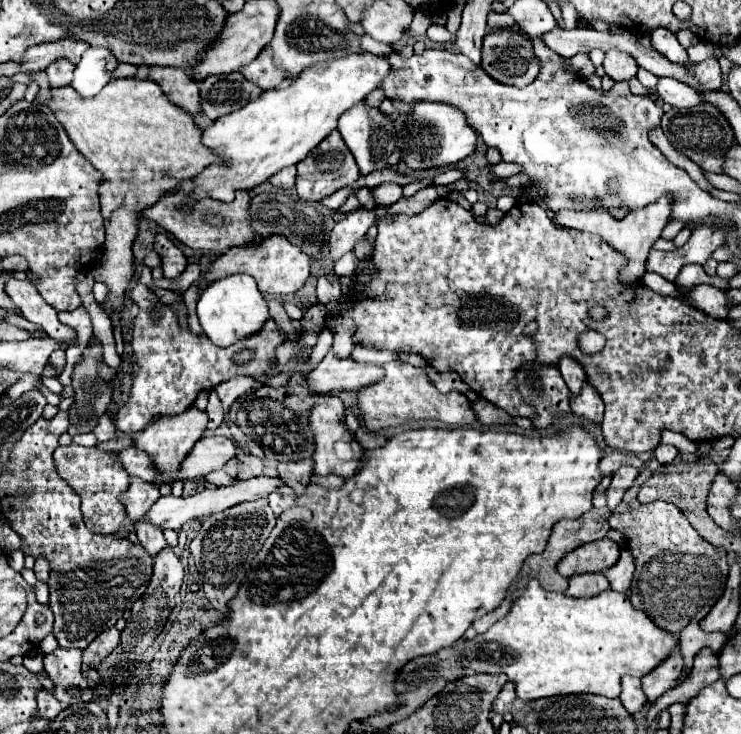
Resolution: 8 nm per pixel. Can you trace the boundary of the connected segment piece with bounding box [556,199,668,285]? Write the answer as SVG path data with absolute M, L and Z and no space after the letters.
M660 199L656 205L648 205L648 209L628 213L620 221L612 219L608 213L598 213L598 211L590 211L590 213L564 211L564 213L556 213L556 223L564 225L564 227L576 227L578 231L594 231L594 233L598 233L614 251L624 255L626 263L618 269L618 281L622 285L632 285L632 283L640 281L642 275L646 273L644 263L646 263L646 257L648 257L648 251L650 251L652 243L660 237L662 229L668 223L668 201Z

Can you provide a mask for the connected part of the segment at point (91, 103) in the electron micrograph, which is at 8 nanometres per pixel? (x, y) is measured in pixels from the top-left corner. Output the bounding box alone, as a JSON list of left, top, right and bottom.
[46,79,220,309]

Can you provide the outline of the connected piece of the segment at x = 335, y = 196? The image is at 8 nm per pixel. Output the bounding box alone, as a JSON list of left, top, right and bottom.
[320,187,358,209]

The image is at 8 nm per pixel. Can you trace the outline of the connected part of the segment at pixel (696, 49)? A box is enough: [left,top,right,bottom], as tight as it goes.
[686,41,722,63]

